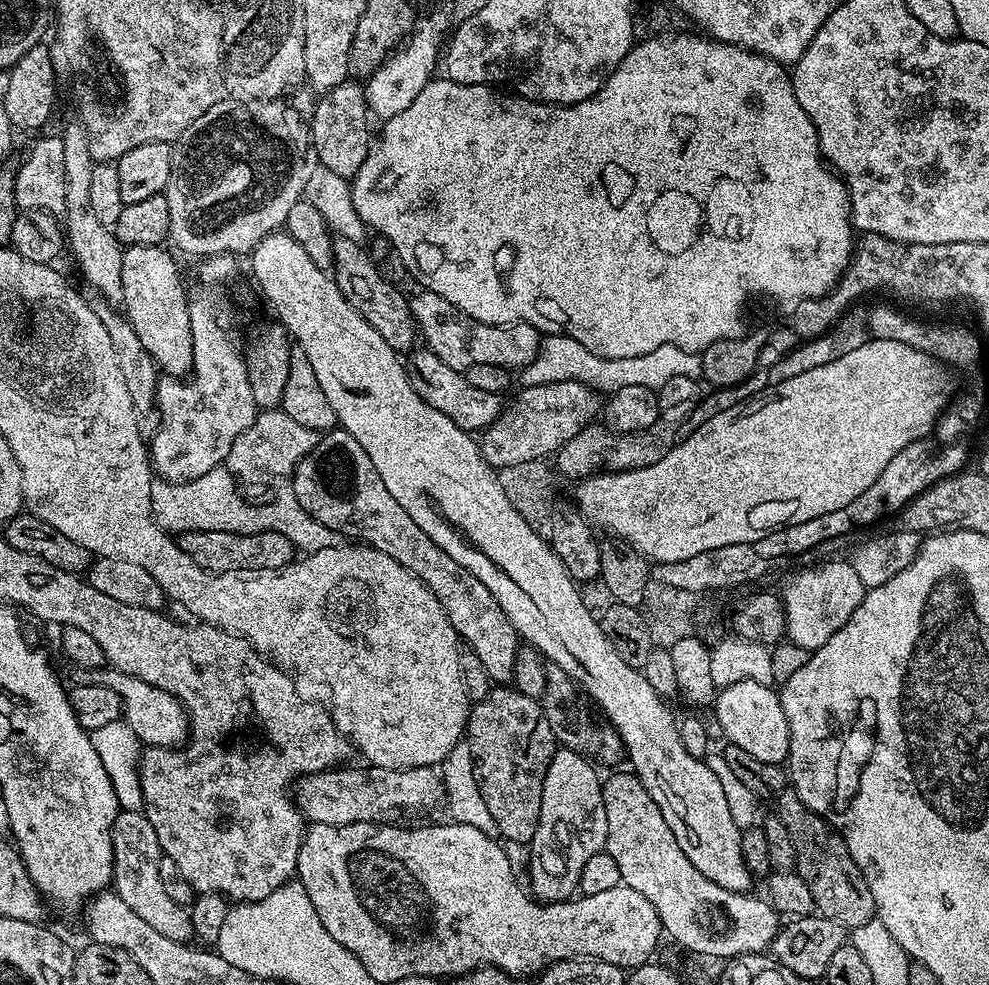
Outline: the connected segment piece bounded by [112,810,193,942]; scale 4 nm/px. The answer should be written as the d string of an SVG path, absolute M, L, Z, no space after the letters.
M122 810L116 815L112 827L112 845L114 846L112 884L116 895L122 898L122 902L126 902L126 906L130 906L130 910L134 910L134 914L138 914L138 918L143 918L152 929L158 930L158 934L175 940L191 941L193 939L191 911L166 895L162 878L158 878L158 866L162 855L158 834L154 834L154 826L150 826L143 811Z

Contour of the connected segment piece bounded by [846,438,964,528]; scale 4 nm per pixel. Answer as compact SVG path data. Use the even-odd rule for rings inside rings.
M925 438L906 446L904 451L890 460L886 469L879 474L877 481L865 493L858 494L857 498L854 498L854 502L846 512L855 527L868 526L888 514L899 513L918 494L963 469L964 452L960 448L961 445L932 446L931 443L933 444L931 439Z

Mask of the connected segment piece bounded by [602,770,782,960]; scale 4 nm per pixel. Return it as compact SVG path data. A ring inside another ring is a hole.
M625 770L607 778L602 784L603 804L607 814L607 842L605 851L611 854L618 863L621 883L637 890L638 894L645 895L650 904L654 906L659 915L661 929L668 933L682 946L696 956L712 954L724 957L727 960L733 956L746 953L763 953L771 947L774 937L782 927L782 920L778 912L763 897L752 896L750 892L726 890L718 886L710 878L699 873L693 863L683 853L674 836L673 830L662 818L657 804L650 798L649 792L641 784L635 773Z

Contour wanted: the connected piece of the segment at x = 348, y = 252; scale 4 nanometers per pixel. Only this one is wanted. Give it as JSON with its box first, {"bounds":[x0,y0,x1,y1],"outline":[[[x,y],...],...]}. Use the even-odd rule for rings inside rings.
{"bounds":[330,234,418,354],"outline":[[[336,234],[332,237],[332,245],[334,246],[334,262],[330,272],[342,298],[350,302],[350,306],[354,306],[354,310],[358,310],[358,314],[362,314],[362,318],[370,322],[370,326],[374,326],[378,334],[382,334],[382,338],[386,338],[388,345],[397,354],[407,354],[413,351],[417,343],[415,340],[418,340],[418,329],[416,320],[412,316],[409,297],[407,295],[404,297],[380,273],[381,265],[371,259],[369,249],[361,241],[352,240],[343,234]]]}

